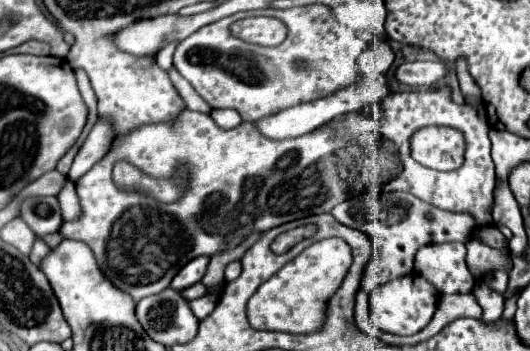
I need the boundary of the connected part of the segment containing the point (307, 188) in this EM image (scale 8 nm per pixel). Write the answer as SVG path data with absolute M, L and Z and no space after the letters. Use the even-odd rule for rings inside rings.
M444 85L444 87L440 87L440 89L432 89L432 91L428 89L428 91L400 91L400 93L392 93L392 95L388 95L386 99L382 99L382 101L378 103L378 107L372 109L372 111L346 113L346 115L336 117L336 119L332 119L330 123L314 129L314 131L308 133L308 135L302 135L302 137L296 137L296 139L282 139L282 141L272 141L272 139L260 135L252 123L240 123L238 127L226 131L226 129L220 129L220 127L212 121L210 115L184 109L180 115L174 117L174 121L140 125L140 127L128 131L126 135L116 137L112 149L110 149L86 175L82 175L82 177L76 181L76 193L78 193L78 199L80 199L82 213L80 213L80 217L74 219L74 221L64 221L62 227L60 227L60 233L62 233L62 237L66 237L66 239L80 239L80 241L84 241L84 243L92 249L92 253L94 253L94 257L96 257L96 261L98 261L98 267L100 267L100 271L104 273L104 277L106 277L114 287L118 287L120 291L128 293L128 295L134 299L134 303L138 303L138 301L144 299L144 297L150 297L150 295L156 295L156 293L164 291L164 289L170 285L170 281L174 279L174 275L176 275L192 257L200 257L200 255L212 257L212 255L216 255L216 253L220 253L220 251L228 251L228 249L232 249L232 247L238 247L238 245L240 245L250 233L254 233L254 231L264 233L264 231L268 231L270 227L278 227L278 225L282 225L282 223L288 223L288 221L306 217L306 215L310 215L310 213L312 213L312 215L316 215L316 213L330 213L336 203L348 199L348 193L350 193L350 189L352 189L352 185L354 185L354 177L356 177L356 175L358 175L358 185L360 185L360 177L362 177L362 181L364 181L364 175L360 173L360 163L376 163L376 173L374 173L376 191L380 191L382 187L390 187L392 191L408 191L408 193L416 195L418 199L422 199L422 201L426 201L426 203L430 203L430 205L436 205L436 207L440 207L440 209L458 211L458 213L470 213L470 215L474 217L474 221L476 221L474 227L476 227L476 229L482 229L482 227L494 223L494 219L492 219L492 193L494 193L496 173L494 173L494 163L492 163L492 157L490 157L488 131L490 131L490 129L488 129L488 123L478 117L478 113L476 113L474 107L470 107L470 105L466 105L466 103L458 105L458 103L452 101L452 91L450 91L448 85ZM428 125L456 127L456 129L464 135L464 139L466 139L466 159L464 159L464 163L462 163L456 171L442 173L442 171L426 169L424 165L420 165L420 163L416 163L416 161L412 159L412 155L410 155L410 137L412 137L420 127L428 127ZM118 161L128 161L128 163L132 163L134 167L146 171L146 175L152 175L152 177L156 177L156 179L170 179L170 177L174 177L174 173L176 173L176 169L180 167L180 163L184 163L184 165L186 165L186 171L188 171L188 187L186 187L186 191L184 191L184 195L182 195L180 199L176 199L174 203L168 203L168 205L156 203L156 201L152 201L152 199L144 199L144 197L140 197L138 193L120 191L120 189L114 185L114 181L112 181L112 167L114 167L114 163L118 163ZM146 219L162 219L162 225L160 225L160 223L154 225L154 223L150 223L150 221L146 223Z

